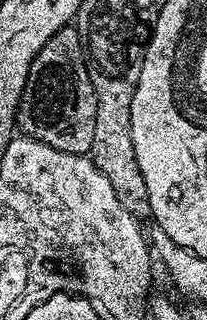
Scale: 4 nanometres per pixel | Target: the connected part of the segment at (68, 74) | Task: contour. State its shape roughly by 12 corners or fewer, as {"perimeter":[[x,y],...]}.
{"perimeter":[[76,24],[35,55],[16,128],[89,153],[95,91]]}

